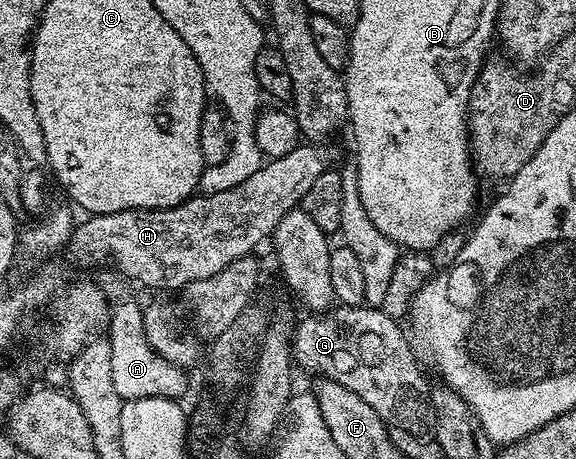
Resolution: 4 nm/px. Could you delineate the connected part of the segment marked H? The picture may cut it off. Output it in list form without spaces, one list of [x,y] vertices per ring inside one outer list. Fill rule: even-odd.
[[[301,143],[287,155],[274,157],[262,164],[254,176],[240,185],[220,193],[189,196],[177,206],[161,210],[120,210],[119,213],[92,215],[74,226],[65,254],[75,263],[87,265],[99,262],[104,255],[112,257],[118,269],[127,277],[149,289],[182,290],[187,284],[214,276],[239,257],[250,255],[263,240],[268,240],[275,225],[289,211],[296,210],[321,173],[330,168],[329,155],[319,143]]]

